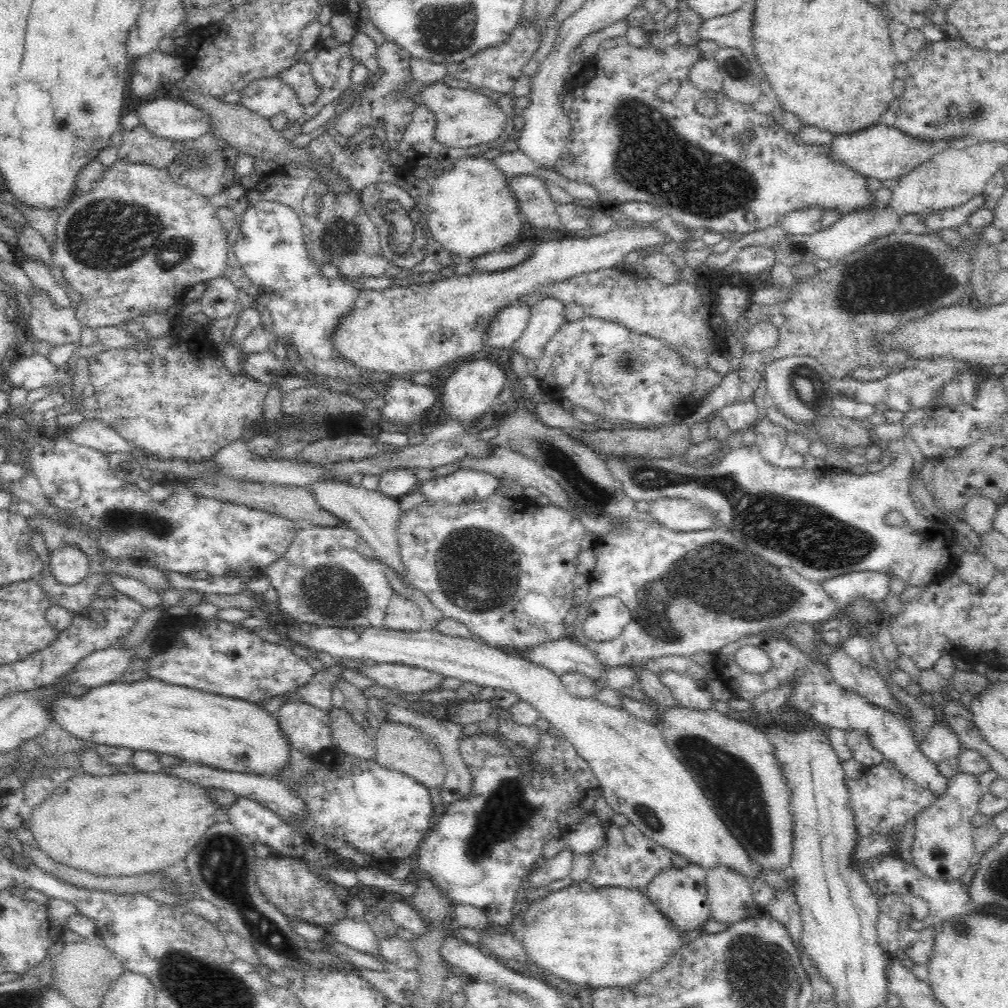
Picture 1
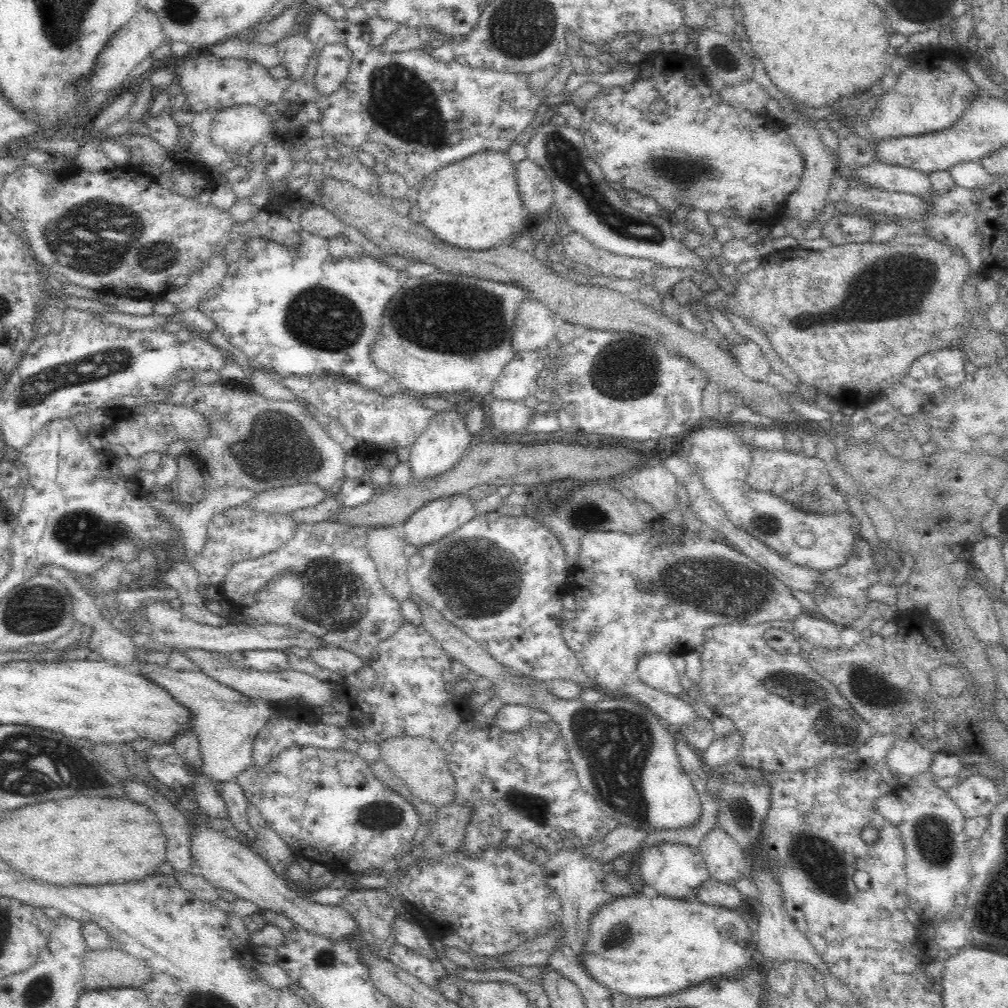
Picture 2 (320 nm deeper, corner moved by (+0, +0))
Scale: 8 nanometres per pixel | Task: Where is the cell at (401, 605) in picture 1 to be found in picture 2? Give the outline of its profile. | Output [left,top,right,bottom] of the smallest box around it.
[366,526,412,602]

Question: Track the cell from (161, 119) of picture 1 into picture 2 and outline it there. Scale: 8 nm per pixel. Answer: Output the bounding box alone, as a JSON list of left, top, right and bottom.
[209,104,274,172]

